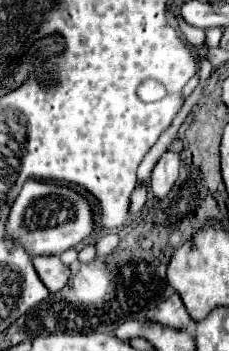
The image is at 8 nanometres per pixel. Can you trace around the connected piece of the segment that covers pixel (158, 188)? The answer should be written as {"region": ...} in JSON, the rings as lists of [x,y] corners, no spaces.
{"region":[[[175,152],[163,154],[161,160],[157,162],[157,166],[151,174],[151,182],[149,182],[153,196],[157,200],[163,200],[169,194],[169,190],[173,188],[177,176],[179,176],[179,156]]]}

